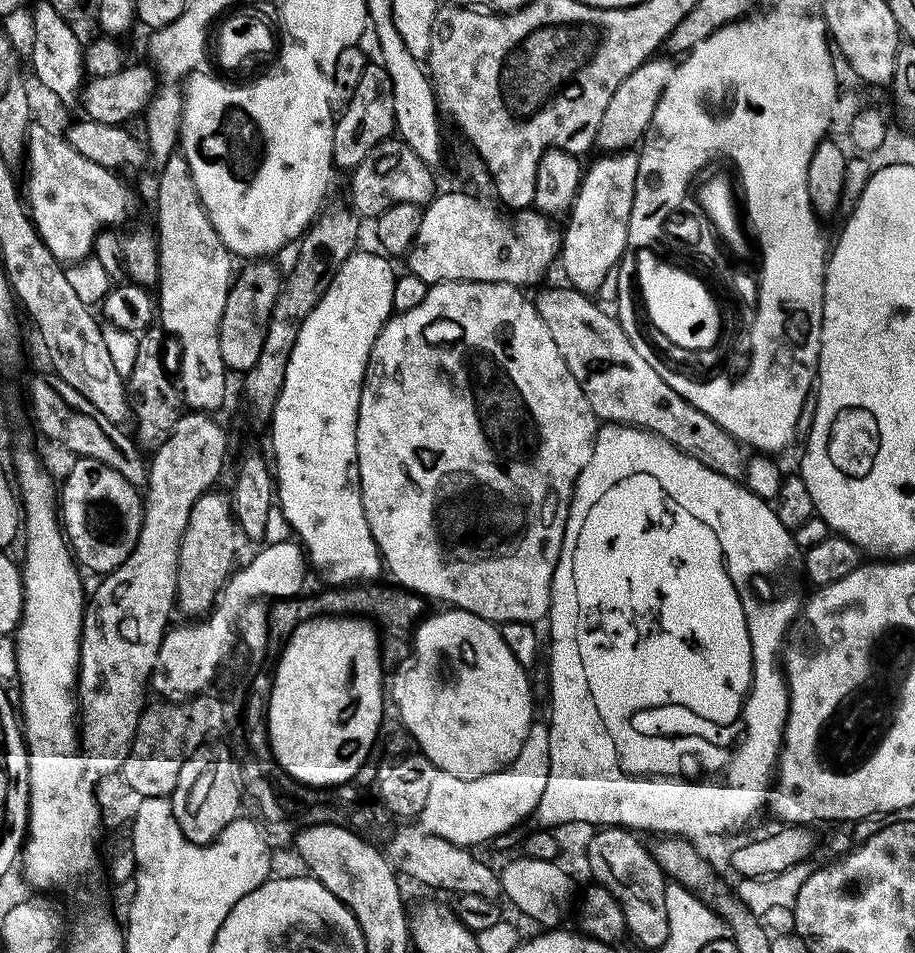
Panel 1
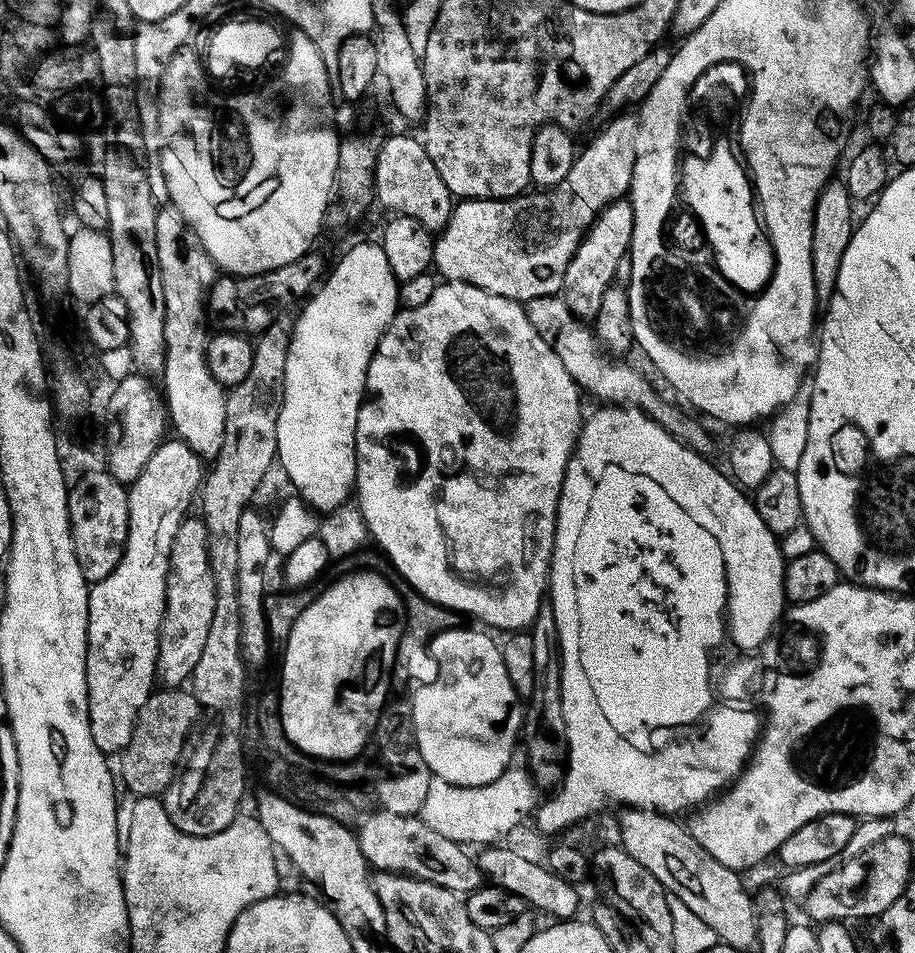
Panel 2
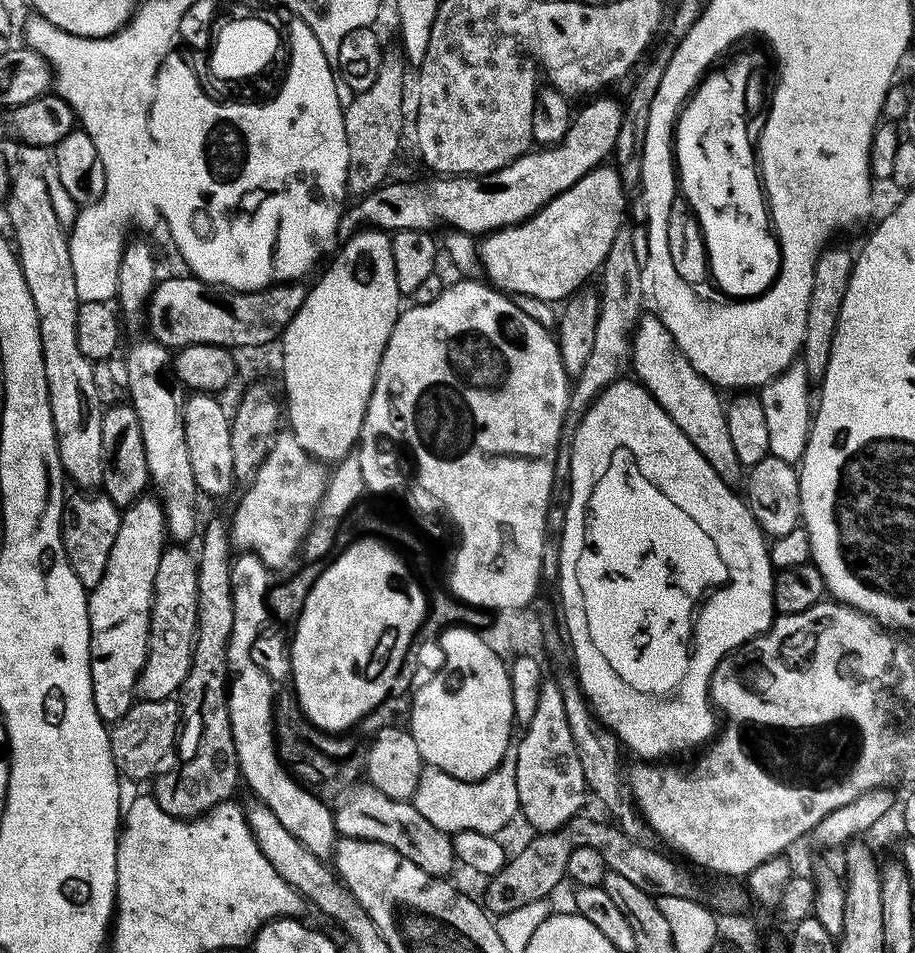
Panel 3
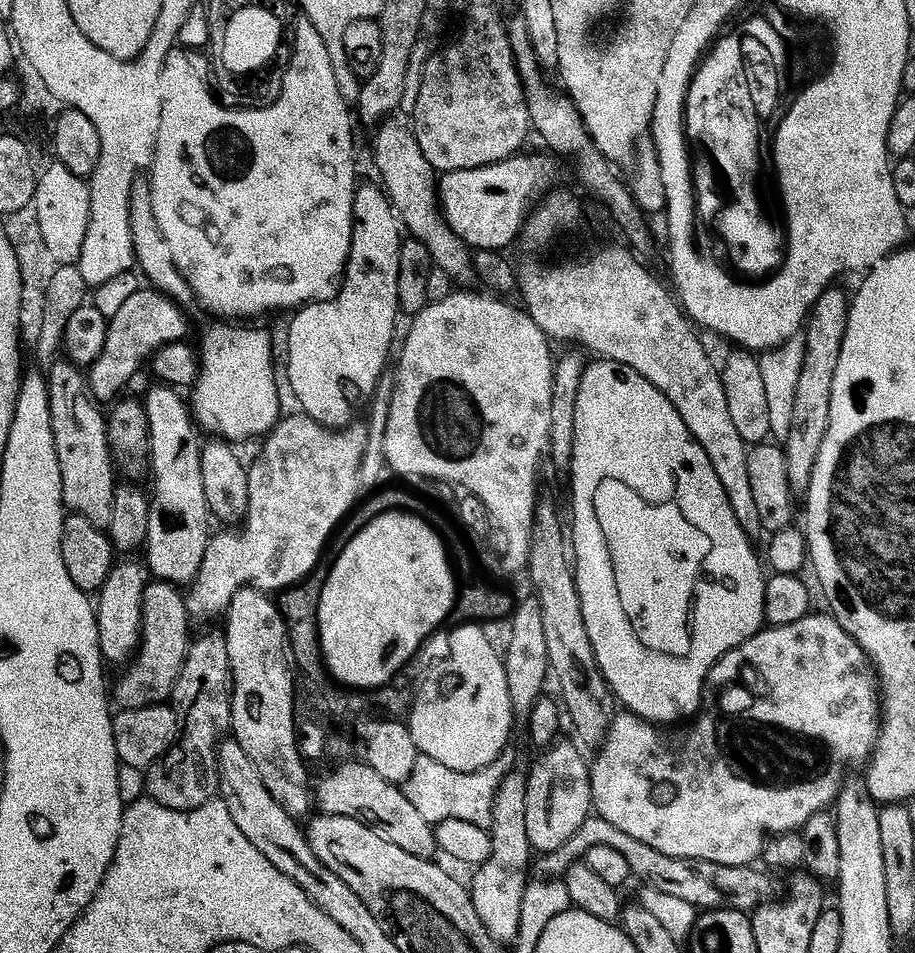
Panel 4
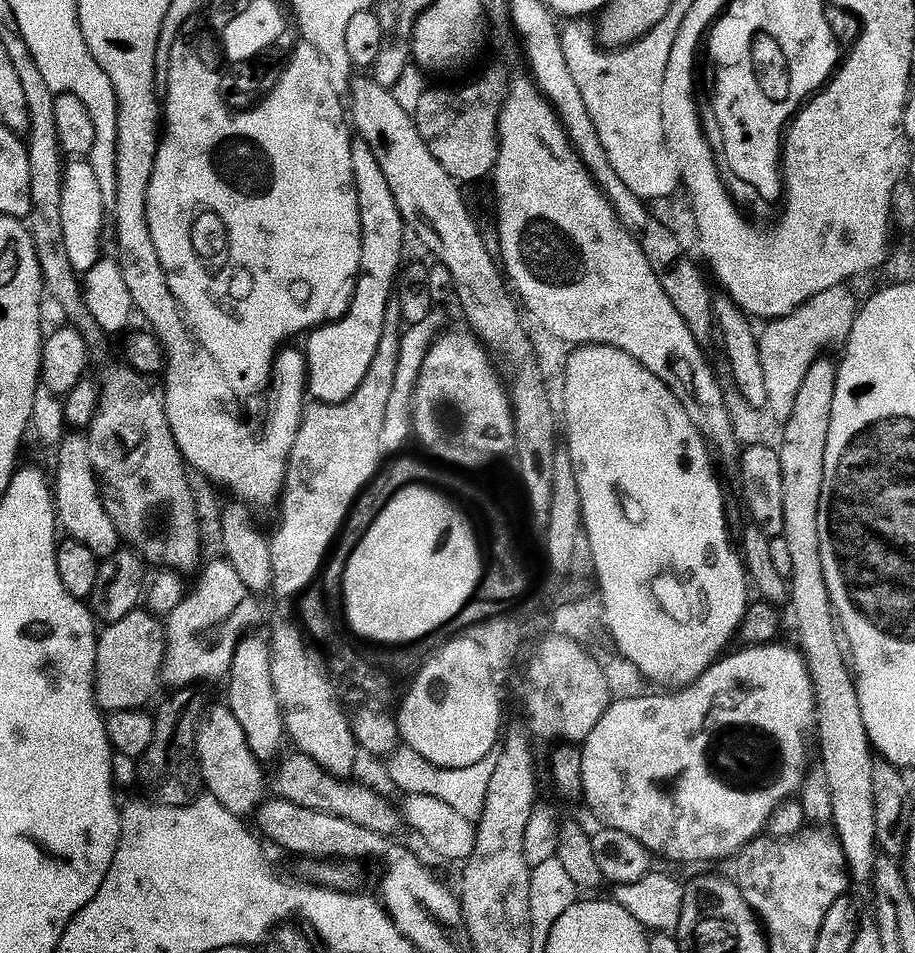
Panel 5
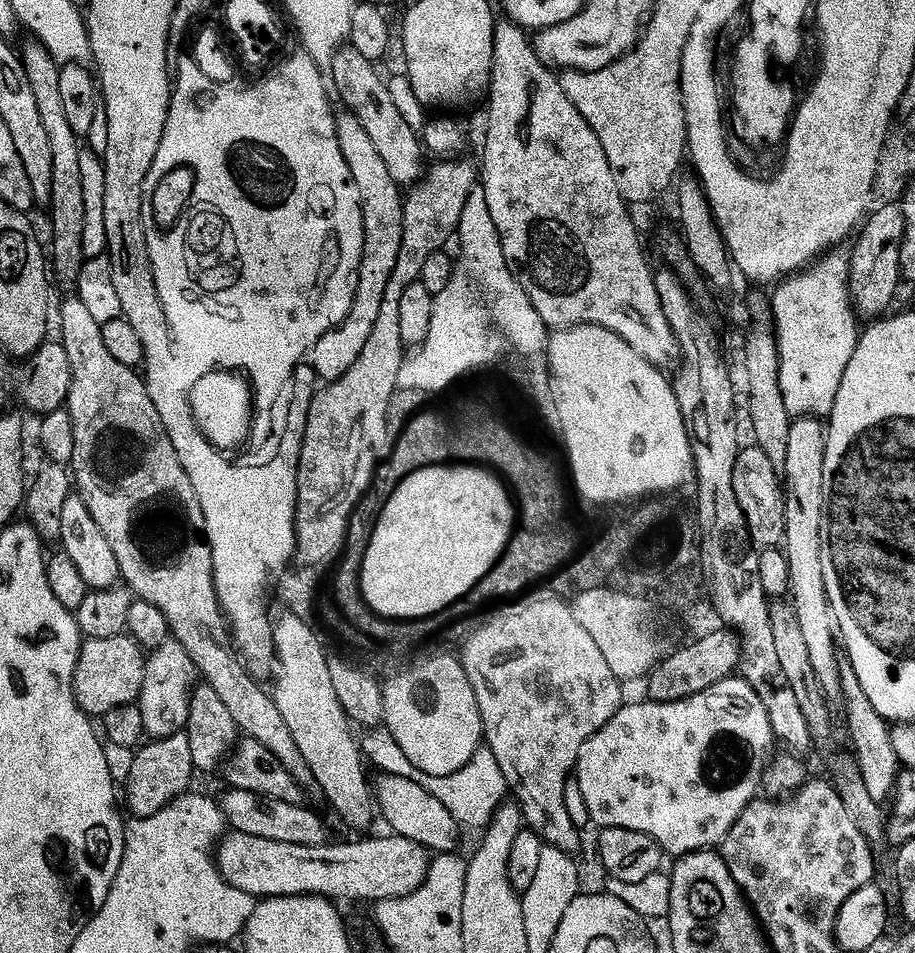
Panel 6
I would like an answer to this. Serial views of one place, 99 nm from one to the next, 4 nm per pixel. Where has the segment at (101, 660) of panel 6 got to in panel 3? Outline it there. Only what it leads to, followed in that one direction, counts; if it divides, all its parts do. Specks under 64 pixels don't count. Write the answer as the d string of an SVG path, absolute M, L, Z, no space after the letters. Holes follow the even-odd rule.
M165 547L158 562L158 574L154 574L150 647L144 669L136 683L136 695L140 700L173 699L190 674L198 618L198 560L184 548L187 547Z

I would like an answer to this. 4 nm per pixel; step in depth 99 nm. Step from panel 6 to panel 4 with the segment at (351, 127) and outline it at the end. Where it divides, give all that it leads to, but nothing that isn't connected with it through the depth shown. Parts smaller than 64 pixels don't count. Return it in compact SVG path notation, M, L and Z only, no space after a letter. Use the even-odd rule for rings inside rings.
M361 183L352 194L352 237L344 275L329 308L304 306L288 324L288 384L301 404L303 415L325 428L343 429L353 423L356 407L377 391L376 379L388 360L398 317L398 254L402 225L391 199L379 183Z

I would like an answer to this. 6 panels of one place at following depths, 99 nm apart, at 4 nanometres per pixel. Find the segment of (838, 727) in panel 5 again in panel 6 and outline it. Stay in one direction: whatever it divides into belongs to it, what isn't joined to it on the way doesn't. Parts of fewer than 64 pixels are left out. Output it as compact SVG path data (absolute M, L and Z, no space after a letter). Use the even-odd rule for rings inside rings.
M797 416L789 423L786 434L786 458L782 469L784 489L784 542L782 551L788 563L788 591L792 611L798 614L798 627L810 653L810 666L814 666L816 681L825 697L840 696L839 666L836 658L838 644L834 639L832 607L828 605L826 582L822 582L822 458L826 428L817 417Z

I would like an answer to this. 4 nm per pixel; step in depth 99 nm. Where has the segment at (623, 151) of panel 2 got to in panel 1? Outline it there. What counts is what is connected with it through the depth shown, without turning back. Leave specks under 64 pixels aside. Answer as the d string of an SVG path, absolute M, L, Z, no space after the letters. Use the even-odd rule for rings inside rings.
M653 58L642 66L635 68L626 78L622 78L622 86L614 90L606 105L606 114L602 114L602 122L598 122L598 134L595 147L604 154L615 154L632 150L643 141L650 122L654 118L654 110L658 106L658 98L662 98L662 90L666 90L666 82L670 82L673 61L668 58ZM444 192L432 197L428 201L426 207L423 209L424 217L422 218L422 226L418 226L418 234L416 240L412 244L412 249L406 254L407 271L413 272L418 278L422 278L422 282L426 282L429 286L433 284L442 284L449 280L471 280L474 284L515 284L517 286L525 286L524 284L536 284L548 272L548 267L554 264L554 261L560 254L560 241L562 239L562 232L559 227L555 228L555 223L550 222L549 217L545 216L543 212L535 210L528 210L523 213L524 216L517 222L516 228L511 228L502 217L496 216L496 212L492 208L487 208L480 200L475 200L472 196L467 196L464 192Z

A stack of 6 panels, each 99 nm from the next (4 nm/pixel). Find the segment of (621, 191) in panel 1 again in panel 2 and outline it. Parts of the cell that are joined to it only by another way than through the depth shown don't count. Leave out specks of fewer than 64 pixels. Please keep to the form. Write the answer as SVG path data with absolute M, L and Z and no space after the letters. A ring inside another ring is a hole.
M628 198L614 200L596 215L596 220L588 227L570 266L566 268L566 278L562 295L570 306L572 313L581 320L591 321L599 314L602 297L608 287L617 279L616 271L620 263L625 263L632 246L632 231L634 230L634 214L632 201Z

